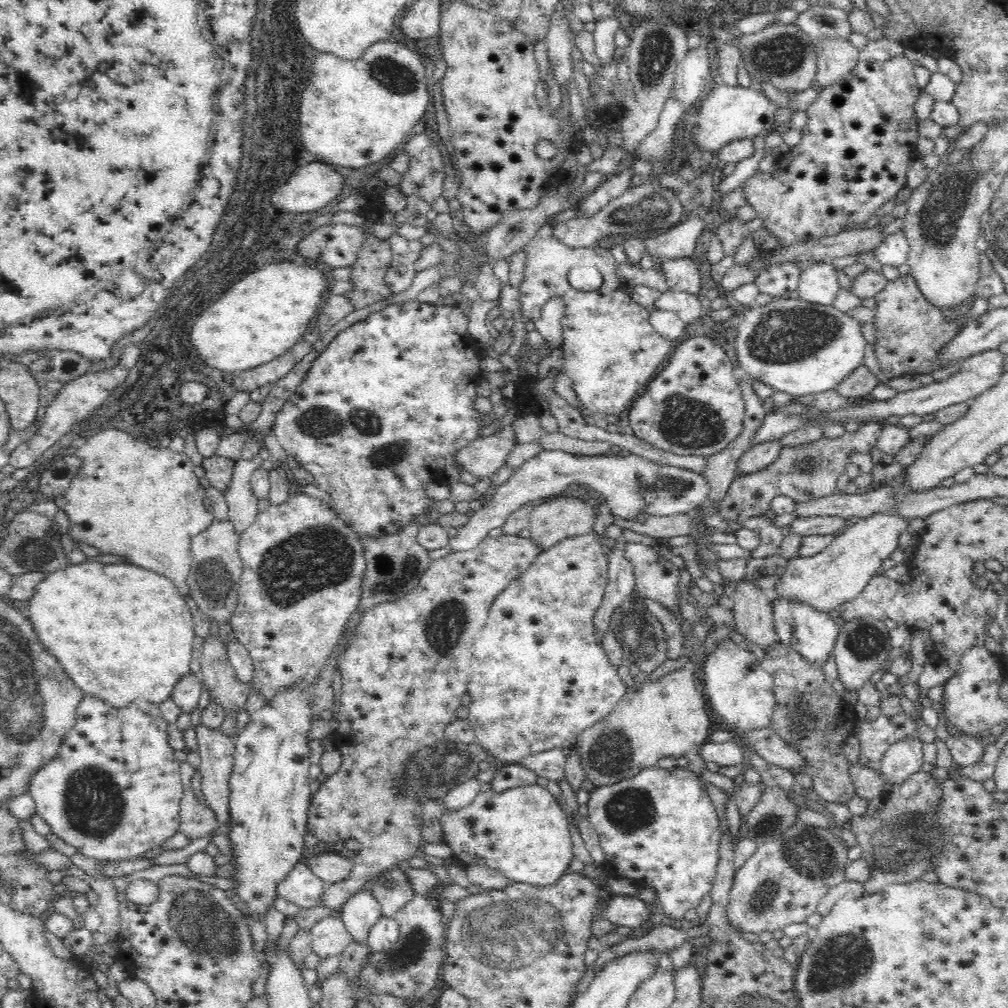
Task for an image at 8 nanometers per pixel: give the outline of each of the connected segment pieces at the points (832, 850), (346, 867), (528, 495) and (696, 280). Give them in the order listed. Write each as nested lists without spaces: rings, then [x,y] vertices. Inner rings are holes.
[[[800,821],[794,823],[794,826],[791,826],[787,831],[784,831],[784,834],[781,834],[778,838],[769,840],[768,842],[759,845],[756,852],[747,860],[744,866],[737,870],[732,888],[729,892],[727,919],[735,928],[744,932],[753,932],[754,934],[760,934],[760,932],[764,932],[765,930],[768,932],[776,932],[776,930],[783,930],[784,926],[787,924],[806,922],[808,916],[817,912],[817,906],[820,899],[822,899],[823,896],[831,890],[831,888],[834,888],[845,881],[845,868],[849,861],[846,854],[847,847],[842,844],[840,837],[836,836],[836,834],[831,831],[828,831],[828,829],[809,827],[808,825],[802,824]]]
[[[327,853],[304,860],[315,876],[327,886],[348,878],[353,872],[353,862],[347,854]]]
[[[543,450],[535,457],[529,458],[521,466],[514,470],[514,474],[502,485],[491,491],[484,500],[482,509],[470,516],[468,522],[457,529],[455,537],[449,538],[448,546],[452,551],[467,551],[476,548],[488,536],[490,530],[502,527],[509,514],[523,507],[530,501],[544,497],[558,497],[568,486],[579,484],[581,487],[589,488],[598,492],[608,504],[611,514],[624,520],[632,520],[639,512],[652,516],[670,516],[672,514],[693,513],[707,499],[709,486],[706,479],[699,472],[678,468],[677,466],[661,465],[647,458],[630,453],[622,457],[614,454],[604,455],[575,455],[562,450]]]
[[[690,258],[663,260],[661,271],[665,274],[670,290],[687,292],[696,296],[700,292],[700,272]]]

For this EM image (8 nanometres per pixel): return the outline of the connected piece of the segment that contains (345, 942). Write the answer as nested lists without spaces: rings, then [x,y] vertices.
[[[334,914],[318,921],[309,931],[312,950],[322,959],[340,955],[353,940],[341,917]]]

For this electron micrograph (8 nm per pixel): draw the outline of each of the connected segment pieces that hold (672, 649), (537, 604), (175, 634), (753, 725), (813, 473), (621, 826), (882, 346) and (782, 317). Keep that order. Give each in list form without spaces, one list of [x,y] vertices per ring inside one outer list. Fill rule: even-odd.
[[[650,599],[644,600],[645,608],[663,625],[668,646],[668,659],[672,661],[684,656],[682,621],[676,619],[668,609],[662,607],[662,604]]]
[[[590,532],[578,536],[568,537],[549,549],[542,551],[528,565],[526,572],[516,577],[508,588],[506,588],[494,601],[489,611],[489,616],[480,632],[479,637],[472,646],[473,659],[471,662],[472,674],[467,686],[467,692],[471,696],[468,707],[468,723],[472,731],[476,733],[477,744],[485,748],[490,755],[506,764],[519,764],[519,762],[530,755],[538,754],[556,747],[574,748],[578,737],[584,734],[584,730],[592,728],[594,724],[602,722],[614,712],[619,700],[627,691],[624,681],[619,672],[610,661],[608,655],[596,641],[596,630],[594,629],[594,618],[600,608],[608,585],[609,558],[606,557],[600,541]]]
[[[85,561],[82,564],[76,564],[76,566],[68,566],[64,570],[52,572],[52,574],[46,573],[45,576],[46,580],[42,584],[38,584],[36,594],[29,601],[27,610],[30,612],[30,617],[28,620],[32,623],[32,627],[34,627],[39,641],[44,644],[44,648],[60,660],[62,669],[66,670],[65,673],[68,674],[69,679],[78,688],[81,688],[84,694],[97,696],[100,700],[115,707],[127,707],[129,704],[132,704],[133,700],[140,697],[146,698],[148,702],[158,704],[171,698],[173,688],[180,680],[180,677],[190,672],[192,645],[196,633],[189,606],[185,602],[184,597],[180,595],[180,591],[176,589],[176,585],[170,579],[162,576],[158,572],[146,570],[140,566],[126,562],[119,564],[98,564],[96,561]]]
[[[730,640],[718,644],[718,648],[708,656],[705,662],[704,684],[701,691],[712,701],[717,716],[722,716],[724,723],[735,730],[760,730],[772,725],[775,696],[773,677],[762,668],[755,655],[743,650]]]
[[[862,422],[856,431],[848,429],[840,438],[822,437],[808,444],[782,447],[778,458],[766,468],[754,474],[736,474],[726,496],[718,504],[717,513],[727,521],[743,523],[751,516],[764,517],[775,496],[789,496],[795,503],[801,503],[834,494],[838,478],[850,464],[850,454],[872,452],[883,426],[883,422]]]
[[[658,766],[643,768],[635,777],[620,780],[616,784],[608,786],[599,786],[589,792],[589,801],[587,802],[589,810],[589,821],[594,830],[598,833],[600,846],[605,854],[604,867],[610,875],[628,878],[638,884],[641,888],[654,888],[657,892],[656,900],[661,906],[662,913],[675,920],[683,920],[684,914],[690,909],[696,909],[702,896],[711,894],[716,879],[716,868],[719,862],[719,844],[721,838],[720,821],[714,805],[705,791],[704,781],[700,780],[688,767],[676,766],[672,769],[664,769]]]
[[[911,274],[887,281],[875,300],[876,340],[873,348],[882,374],[890,379],[932,373],[936,356],[969,323],[964,319],[965,315],[958,315],[955,320],[944,317],[944,309],[926,300]]]
[[[789,296],[780,300],[773,300],[772,302],[764,306],[751,306],[751,309],[744,313],[739,313],[741,316],[741,322],[738,327],[738,334],[735,340],[737,360],[740,368],[744,370],[745,376],[749,378],[757,378],[764,384],[774,388],[774,391],[786,392],[792,397],[794,396],[808,396],[814,394],[820,394],[822,392],[834,390],[838,384],[840,384],[853,370],[856,370],[858,366],[864,362],[864,346],[867,343],[862,335],[862,322],[852,318],[844,311],[834,308],[834,306],[823,305],[813,302],[808,302],[802,299],[792,299]]]

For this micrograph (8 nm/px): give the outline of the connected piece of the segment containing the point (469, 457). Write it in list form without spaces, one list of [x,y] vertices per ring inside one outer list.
[[[513,423],[508,424],[496,434],[478,437],[476,440],[470,442],[470,444],[467,444],[466,447],[459,448],[454,455],[455,462],[457,462],[463,470],[468,470],[468,472],[476,476],[476,478],[484,480],[484,478],[492,477],[498,468],[505,463],[506,456],[510,454],[516,445],[516,440]]]

